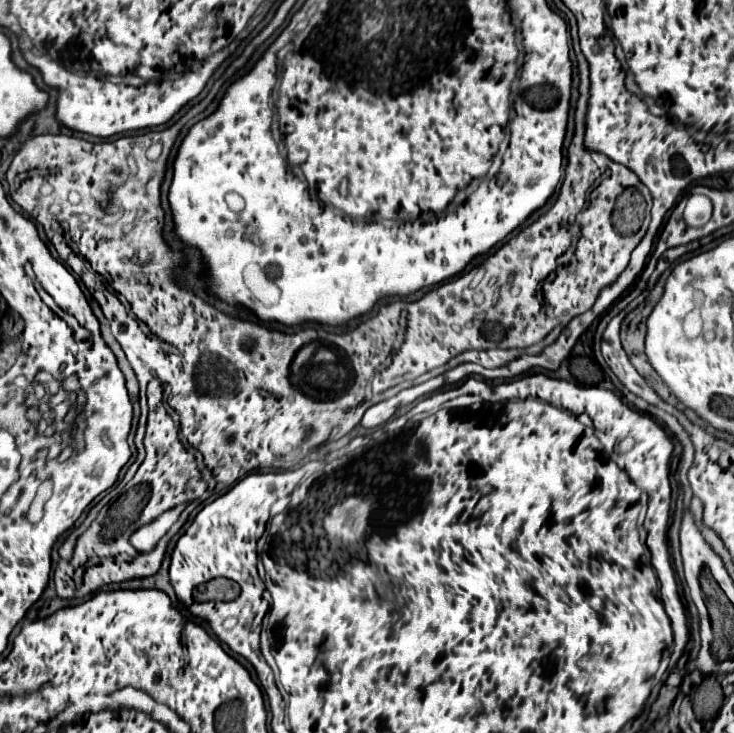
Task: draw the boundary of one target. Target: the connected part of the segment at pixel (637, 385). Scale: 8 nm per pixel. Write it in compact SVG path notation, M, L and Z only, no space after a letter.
M619 313L617 317L613 317L613 321L607 325L607 329L603 331L601 337L601 355L605 359L605 363L609 365L609 369L617 375L617 379L637 397L645 399L651 405L657 405L661 409L665 409L663 401L655 395L655 391L645 383L645 379L641 375L637 375L637 371L633 369L633 365L629 363L621 341L619 341L619 323L623 319L625 313Z

